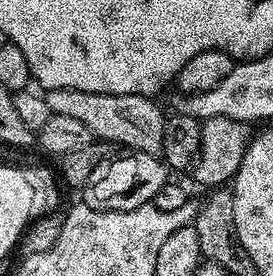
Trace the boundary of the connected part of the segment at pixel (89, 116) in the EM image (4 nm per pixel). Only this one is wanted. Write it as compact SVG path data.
M52 89L45 92L46 104L51 115L76 117L90 130L93 138L98 141L105 141L107 144L119 143L119 148L132 151L143 151L149 155L158 155L162 150L162 138L164 137L164 125L167 116L162 115L160 108L154 104L153 98L145 95L113 95L112 93L84 93L80 89Z

